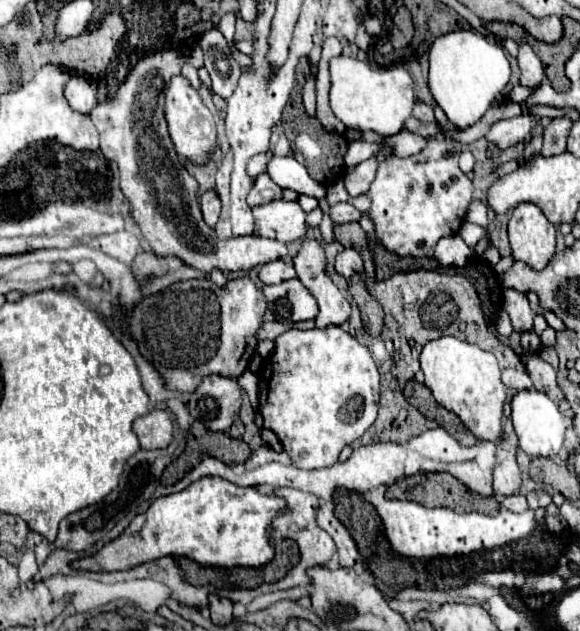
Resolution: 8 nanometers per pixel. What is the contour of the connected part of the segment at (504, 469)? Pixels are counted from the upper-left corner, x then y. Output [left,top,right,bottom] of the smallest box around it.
[493,417,521,497]

